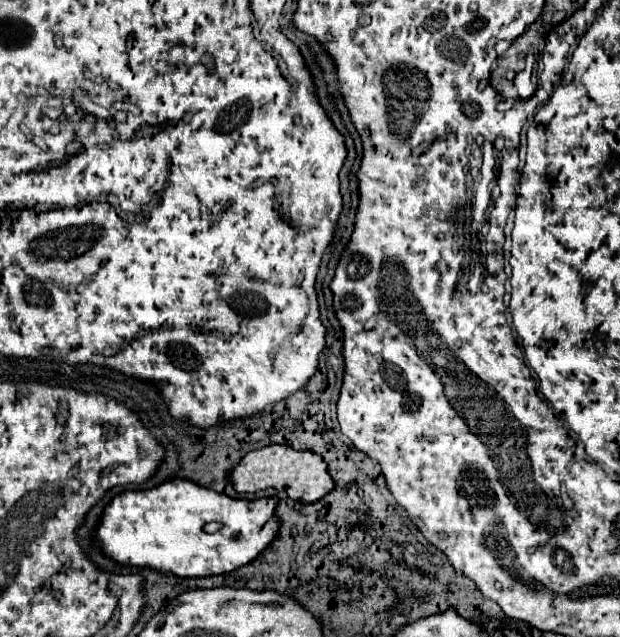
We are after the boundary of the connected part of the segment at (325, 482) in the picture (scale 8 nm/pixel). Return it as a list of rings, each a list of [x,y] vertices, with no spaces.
[[[265,446],[261,450],[253,450],[245,454],[229,472],[229,480],[237,492],[259,492],[259,490],[279,490],[285,492],[287,498],[309,504],[323,498],[327,492],[333,490],[333,480],[327,472],[327,464],[321,456],[313,452],[299,452],[291,446]]]

